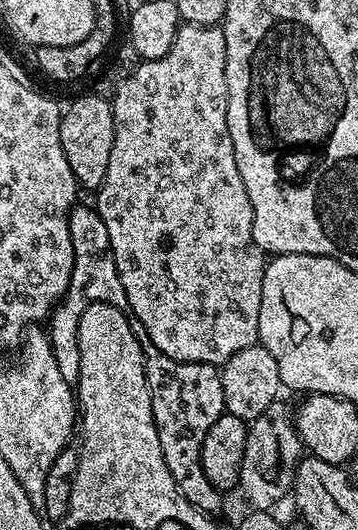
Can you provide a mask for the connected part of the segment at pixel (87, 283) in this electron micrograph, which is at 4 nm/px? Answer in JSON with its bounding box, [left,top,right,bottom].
[47,206,129,385]

